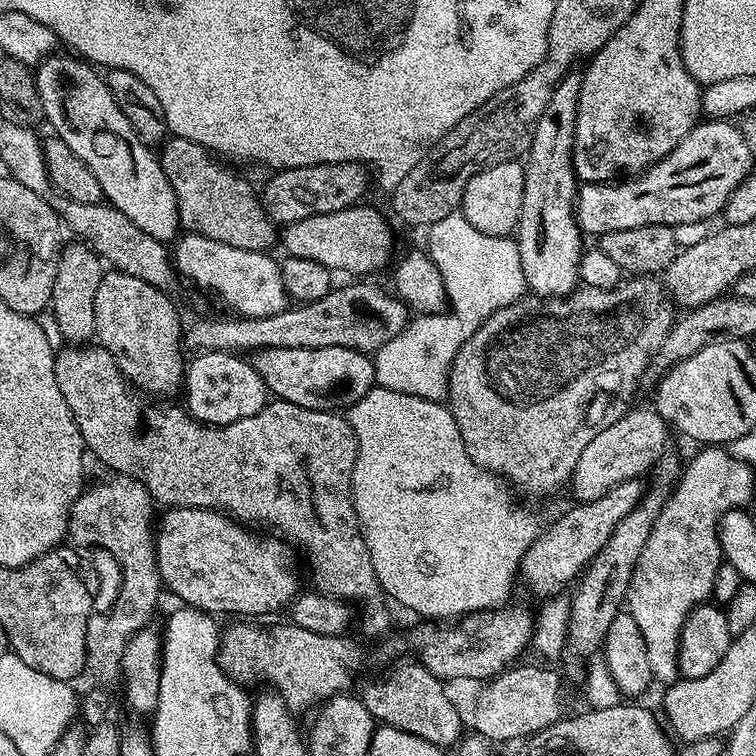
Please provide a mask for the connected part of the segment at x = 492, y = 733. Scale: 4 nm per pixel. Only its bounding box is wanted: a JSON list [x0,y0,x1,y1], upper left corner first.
[470,663,564,742]

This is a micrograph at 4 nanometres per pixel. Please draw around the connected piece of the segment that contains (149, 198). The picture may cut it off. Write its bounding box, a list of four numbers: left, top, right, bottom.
[34,54,181,241]

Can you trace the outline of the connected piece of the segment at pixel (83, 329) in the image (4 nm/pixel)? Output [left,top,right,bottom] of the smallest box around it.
[50,243,106,346]

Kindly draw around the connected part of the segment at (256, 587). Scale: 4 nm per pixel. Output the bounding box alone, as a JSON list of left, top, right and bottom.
[154,508,301,618]

